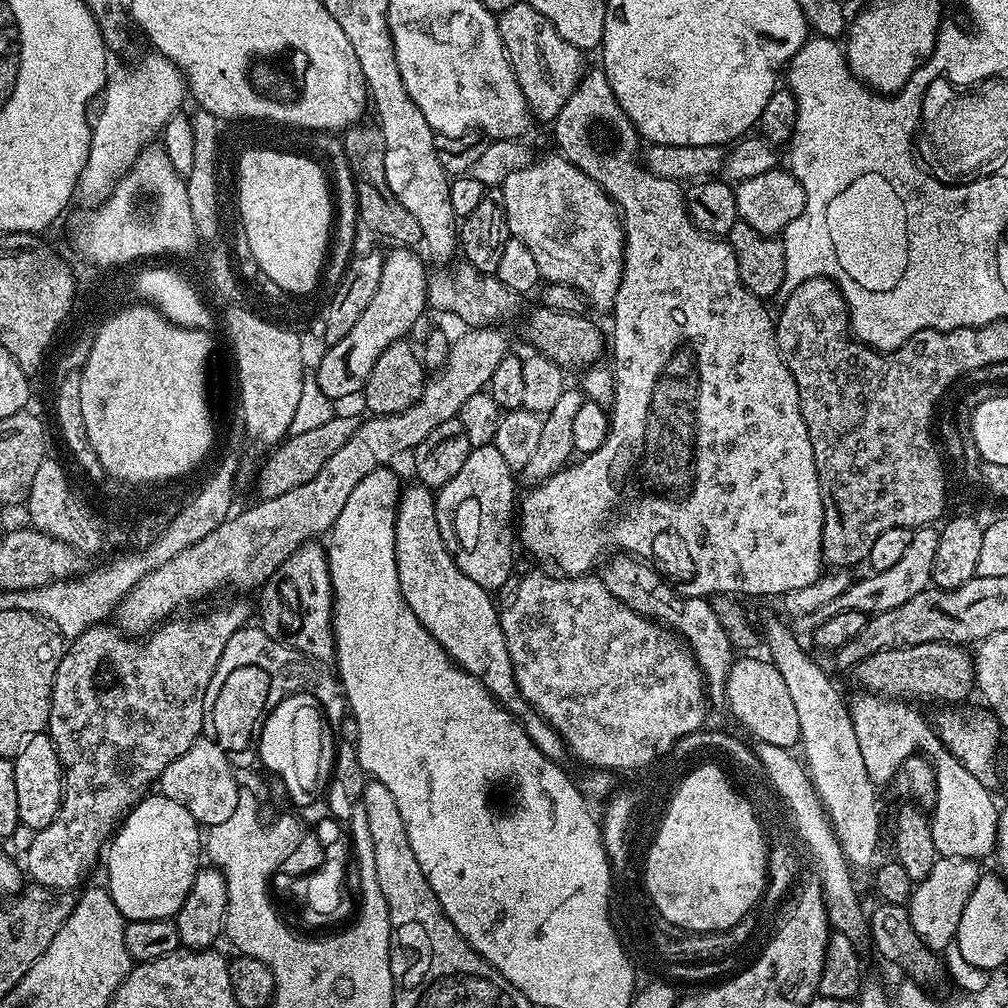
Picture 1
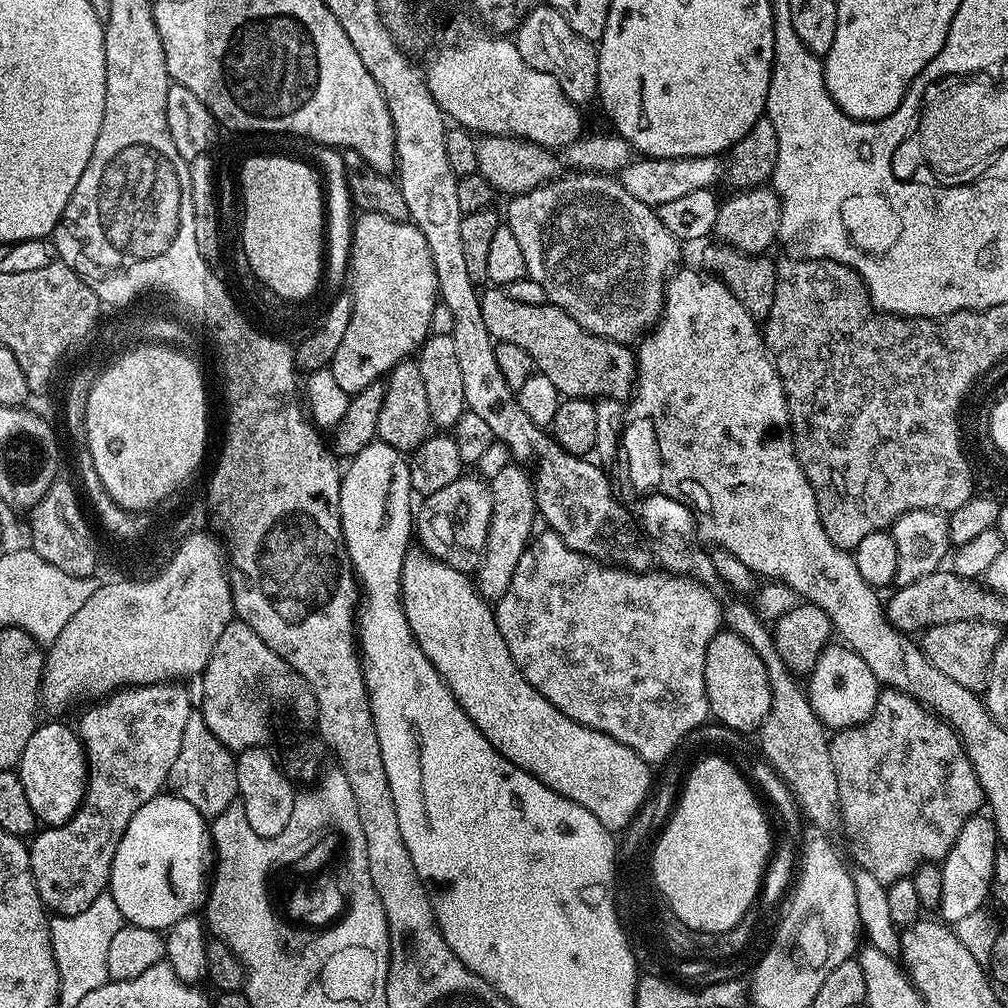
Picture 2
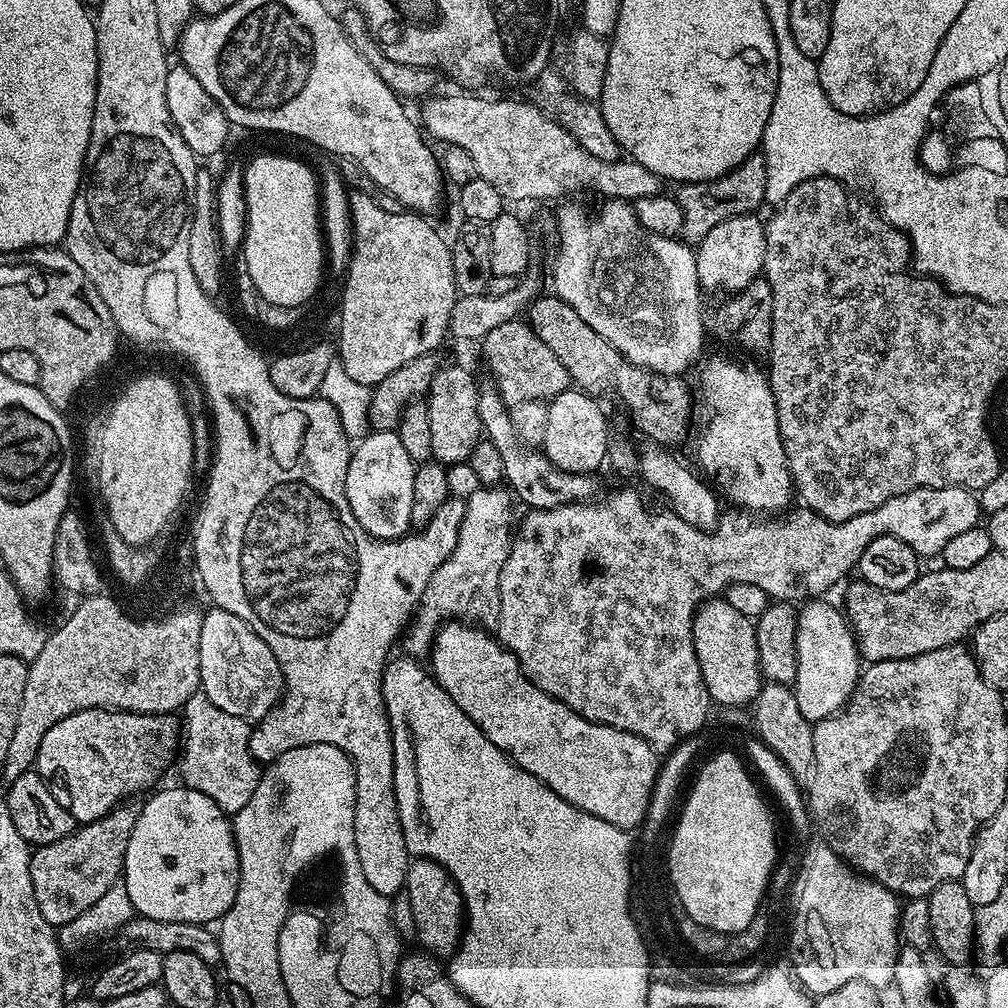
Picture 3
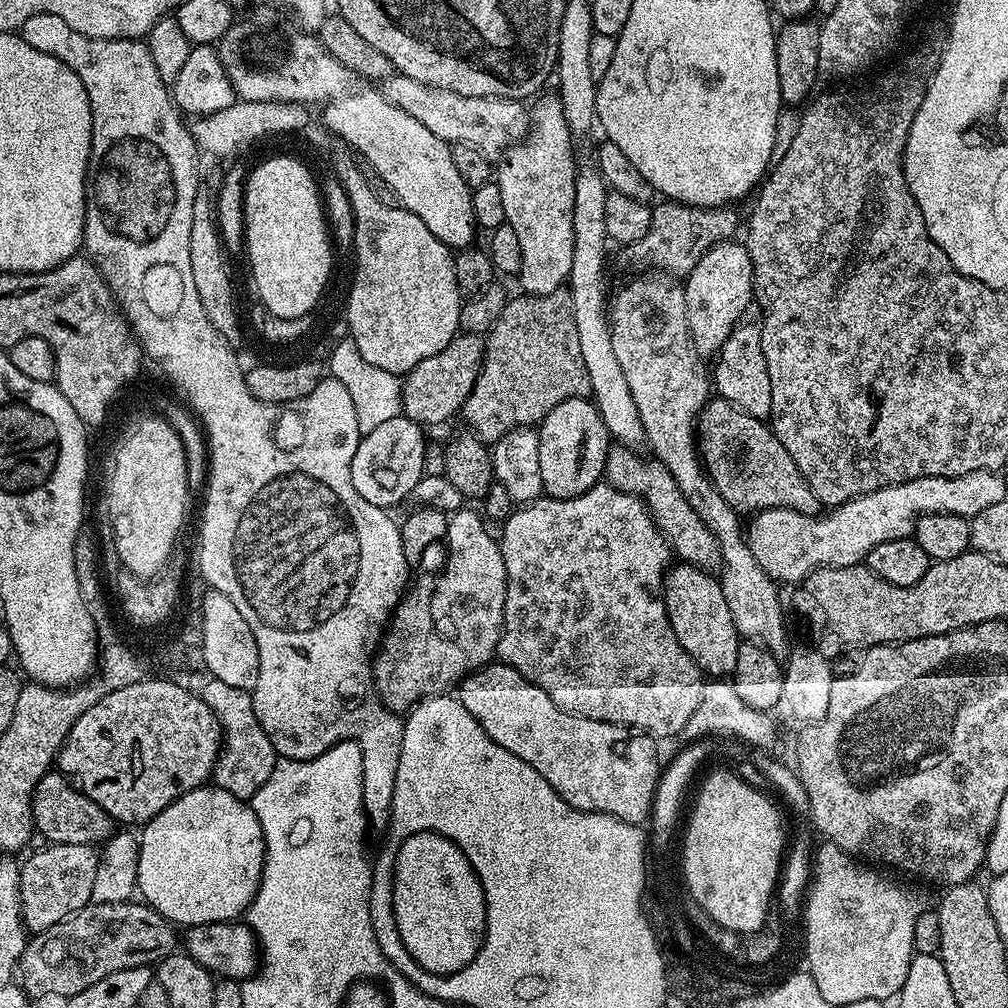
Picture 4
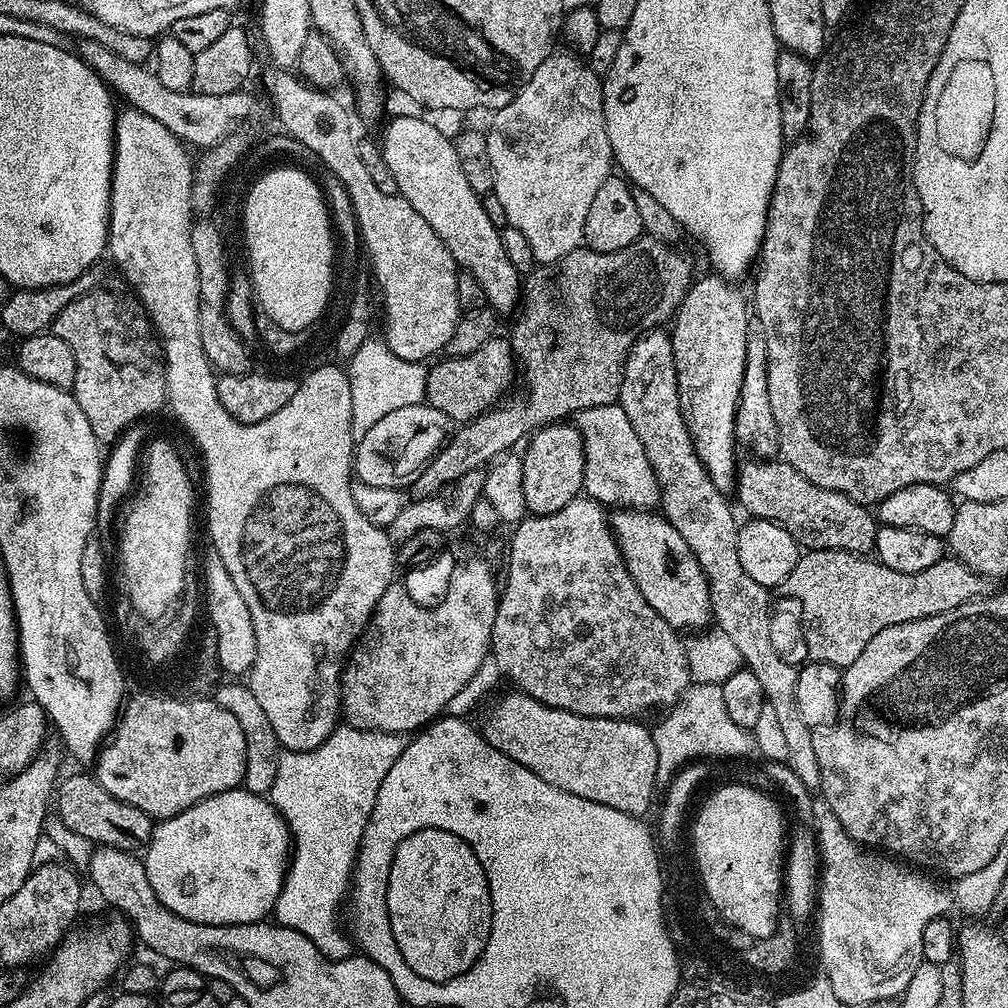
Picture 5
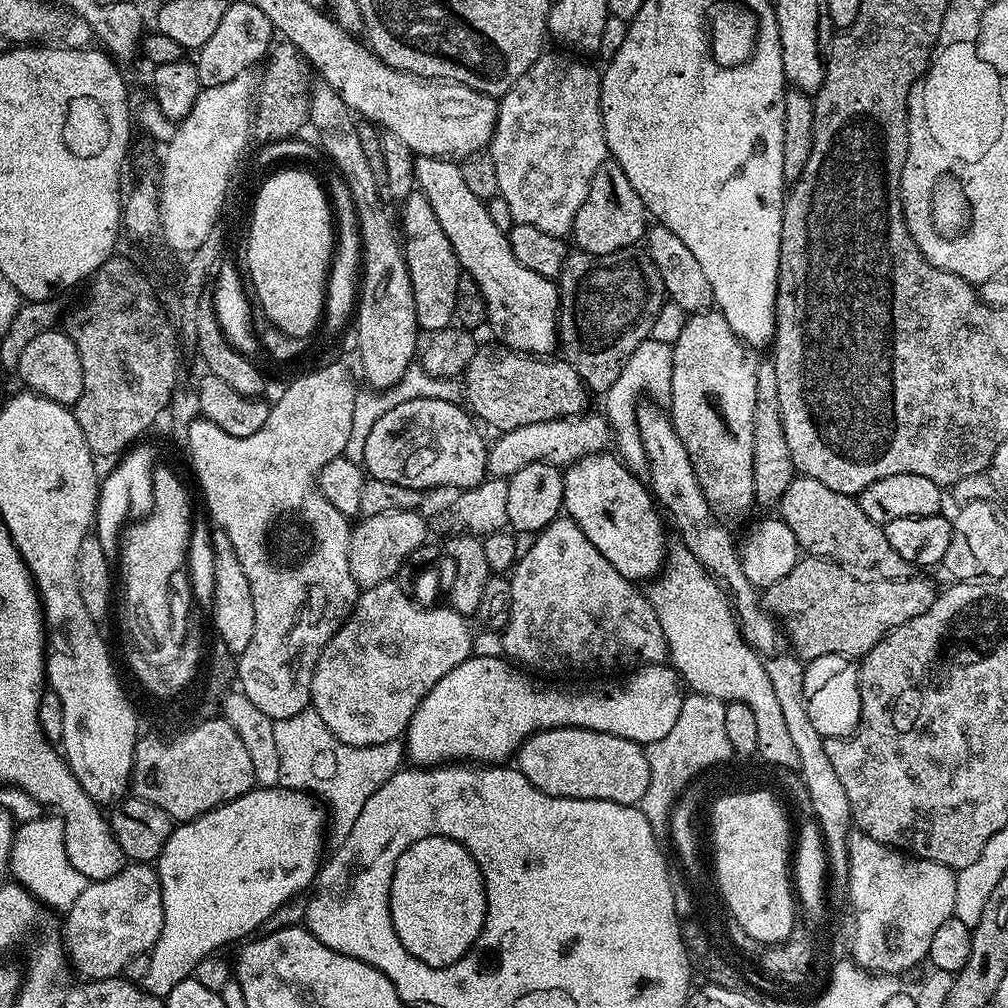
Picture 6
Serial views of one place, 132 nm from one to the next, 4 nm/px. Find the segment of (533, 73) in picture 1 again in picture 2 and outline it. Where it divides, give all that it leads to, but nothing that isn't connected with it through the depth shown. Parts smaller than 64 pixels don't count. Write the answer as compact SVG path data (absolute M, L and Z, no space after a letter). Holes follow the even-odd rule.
M537 6L525 16L514 33L514 43L518 54L534 70L550 74L560 83L562 94L570 103L584 106L587 100L595 101L598 93L598 48L593 41L582 38L570 30L570 22L558 14L558 10L547 6Z

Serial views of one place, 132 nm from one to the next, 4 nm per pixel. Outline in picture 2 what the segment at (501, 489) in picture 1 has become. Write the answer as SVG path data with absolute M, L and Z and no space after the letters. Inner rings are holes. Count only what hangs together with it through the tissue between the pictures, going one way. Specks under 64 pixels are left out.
M460 475L450 486L438 490L438 494L423 497L414 516L414 532L419 547L435 560L445 560L454 570L475 573L484 556L486 538L492 517L492 490L489 481L479 475Z

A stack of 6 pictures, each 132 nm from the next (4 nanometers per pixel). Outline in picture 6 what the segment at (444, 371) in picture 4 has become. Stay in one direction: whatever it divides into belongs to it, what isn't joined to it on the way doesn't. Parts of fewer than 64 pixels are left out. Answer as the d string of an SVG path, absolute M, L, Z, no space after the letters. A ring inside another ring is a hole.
M481 343L474 358L470 358L470 366L462 377L462 396L468 399L467 407L481 421L484 419L496 428L497 433L518 430L518 426L530 426L530 422L579 416L587 409L584 407L590 393L567 360L531 356L528 352L515 352L502 343L492 343Z

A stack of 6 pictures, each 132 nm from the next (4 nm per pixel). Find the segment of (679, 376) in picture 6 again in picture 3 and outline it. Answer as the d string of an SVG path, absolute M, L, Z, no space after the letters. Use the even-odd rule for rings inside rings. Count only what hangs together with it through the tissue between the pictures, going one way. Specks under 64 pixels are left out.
M749 214L726 218L718 222L718 226L714 226L714 230L710 230L710 234L703 236L695 245L701 289L735 294L763 273L766 258L765 221L758 217L759 215Z

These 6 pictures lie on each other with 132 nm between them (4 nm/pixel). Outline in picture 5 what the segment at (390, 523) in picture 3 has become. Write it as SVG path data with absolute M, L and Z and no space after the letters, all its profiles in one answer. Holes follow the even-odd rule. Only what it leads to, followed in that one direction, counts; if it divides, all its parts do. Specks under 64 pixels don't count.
M427 402L394 410L394 414L386 414L386 418L374 422L374 426L359 437L354 448L355 477L368 486L403 489L411 485L432 457L444 447L449 435L448 416Z

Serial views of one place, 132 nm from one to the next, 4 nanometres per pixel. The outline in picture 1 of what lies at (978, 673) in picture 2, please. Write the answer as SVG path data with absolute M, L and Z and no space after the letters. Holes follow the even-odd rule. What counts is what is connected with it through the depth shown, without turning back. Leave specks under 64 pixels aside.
M922 642L918 646L909 648L895 648L878 654L870 654L854 669L856 680L861 684L863 691L888 698L912 698L908 696L925 696L928 700L944 700L940 702L960 702L968 696L968 691L973 691L976 683L976 669L974 656L967 647L946 642Z

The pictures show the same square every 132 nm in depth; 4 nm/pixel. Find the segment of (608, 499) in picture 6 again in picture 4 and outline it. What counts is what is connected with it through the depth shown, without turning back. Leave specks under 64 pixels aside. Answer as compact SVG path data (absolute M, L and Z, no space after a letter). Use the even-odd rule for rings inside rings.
M683 562L669 567L662 585L662 599L668 611L668 621L674 630L674 638L694 658L694 662L700 667L701 672L712 678L731 677L734 666L738 662L738 650L742 643L740 631L734 626L734 618L730 618L730 606L726 606L726 594L722 594L722 586L715 575L703 572L701 568L695 568L693 564Z

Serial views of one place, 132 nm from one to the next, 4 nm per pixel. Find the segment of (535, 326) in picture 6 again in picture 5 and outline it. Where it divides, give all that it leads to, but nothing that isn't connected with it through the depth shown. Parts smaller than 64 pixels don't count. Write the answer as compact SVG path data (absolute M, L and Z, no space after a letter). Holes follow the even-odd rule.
M396 116L384 128L382 151L399 196L406 198L406 202L410 202L410 206L414 206L414 210L426 218L427 224L434 229L434 234L438 234L438 238L442 238L457 265L482 282L482 290L486 290L488 299L487 307L493 308L497 314L515 313L522 299L522 274L510 266L510 258L506 258L506 249L502 246L500 229L490 222L481 193L470 190L470 182L466 182L466 174L462 174L462 165L458 162L452 140L444 137L430 121L420 116Z

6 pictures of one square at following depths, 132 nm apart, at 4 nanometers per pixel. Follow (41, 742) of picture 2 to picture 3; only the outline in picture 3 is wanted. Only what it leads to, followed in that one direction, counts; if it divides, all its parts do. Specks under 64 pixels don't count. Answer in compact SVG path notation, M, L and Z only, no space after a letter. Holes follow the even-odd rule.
M114 708L78 710L78 714L70 714L70 718L62 718L46 730L34 770L45 778L60 776L68 812L77 825L89 824L135 797L135 792L155 789L161 783L160 775L171 764L173 767L181 740L181 721L172 714L121 712Z

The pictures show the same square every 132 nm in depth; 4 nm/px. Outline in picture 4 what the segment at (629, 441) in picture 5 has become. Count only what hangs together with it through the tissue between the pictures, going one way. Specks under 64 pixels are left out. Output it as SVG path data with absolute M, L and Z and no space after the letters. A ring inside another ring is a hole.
M609 447L608 461L604 467L607 483L611 484L613 488L643 500L657 530L668 541L669 549L675 555L677 552L683 563L693 564L695 568L701 568L703 572L709 574L715 573L721 567L720 547L712 531L700 521L694 506L690 506L690 502L686 502L682 490L678 490L678 482L674 482L674 478L670 474L670 470L666 470L666 466L662 466L659 462L653 462L651 459L643 460L642 457L636 455L640 454L630 448Z

